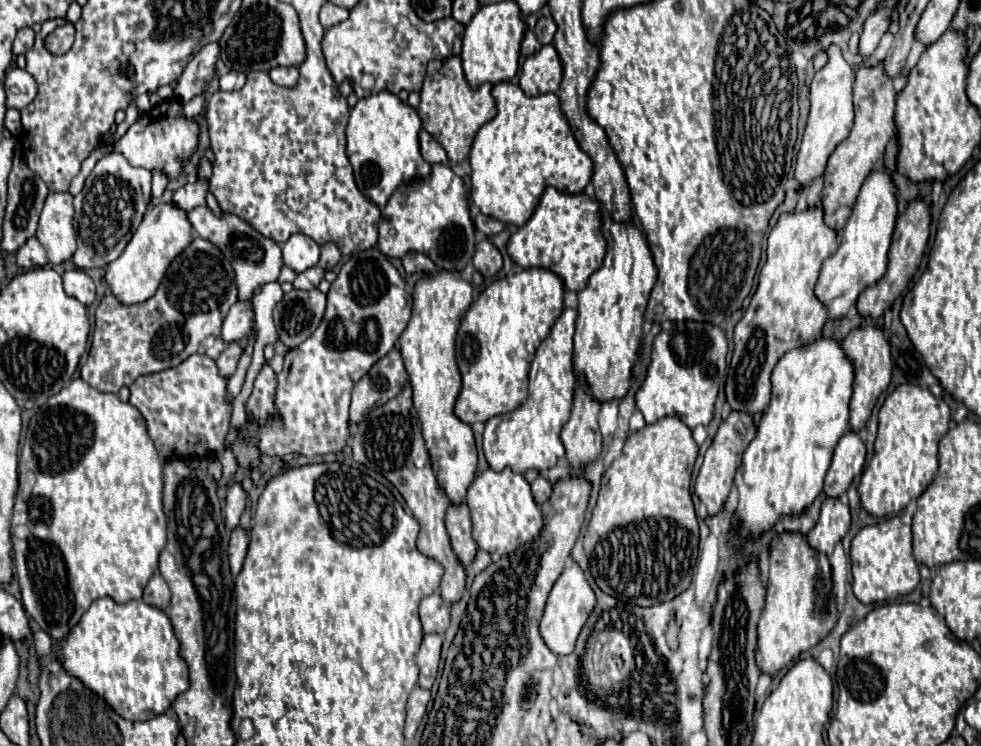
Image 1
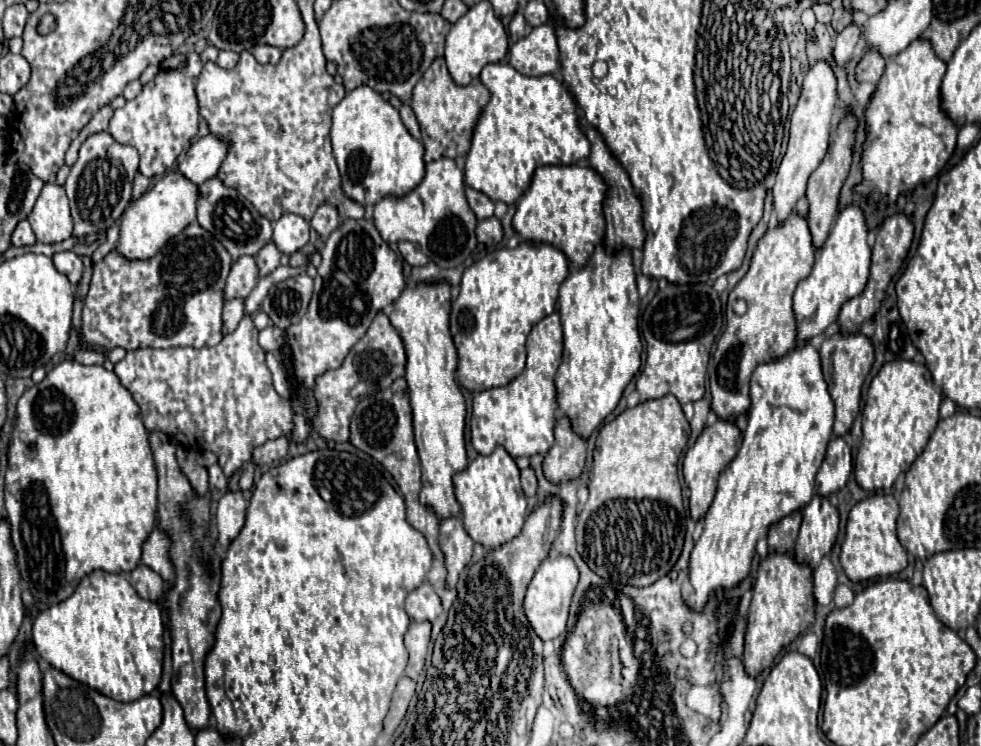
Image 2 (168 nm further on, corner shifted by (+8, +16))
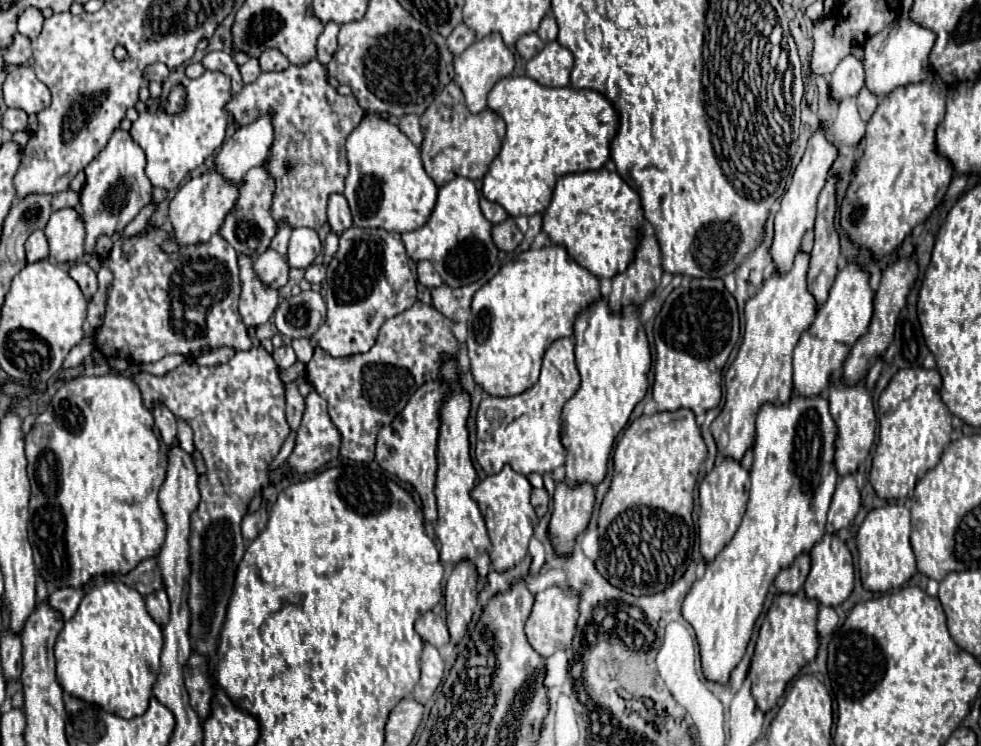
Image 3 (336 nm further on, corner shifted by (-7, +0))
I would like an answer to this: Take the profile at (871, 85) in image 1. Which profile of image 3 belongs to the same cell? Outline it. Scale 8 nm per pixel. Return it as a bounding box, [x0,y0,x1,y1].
[809,174,839,306]

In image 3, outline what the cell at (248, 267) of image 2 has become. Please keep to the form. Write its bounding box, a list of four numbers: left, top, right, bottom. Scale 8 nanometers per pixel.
[253,248,289,290]

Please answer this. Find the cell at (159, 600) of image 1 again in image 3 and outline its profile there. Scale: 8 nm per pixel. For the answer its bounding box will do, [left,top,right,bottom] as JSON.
[145,590,169,626]

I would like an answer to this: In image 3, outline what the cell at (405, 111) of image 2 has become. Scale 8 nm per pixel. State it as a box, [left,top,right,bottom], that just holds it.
[399,116,423,146]

